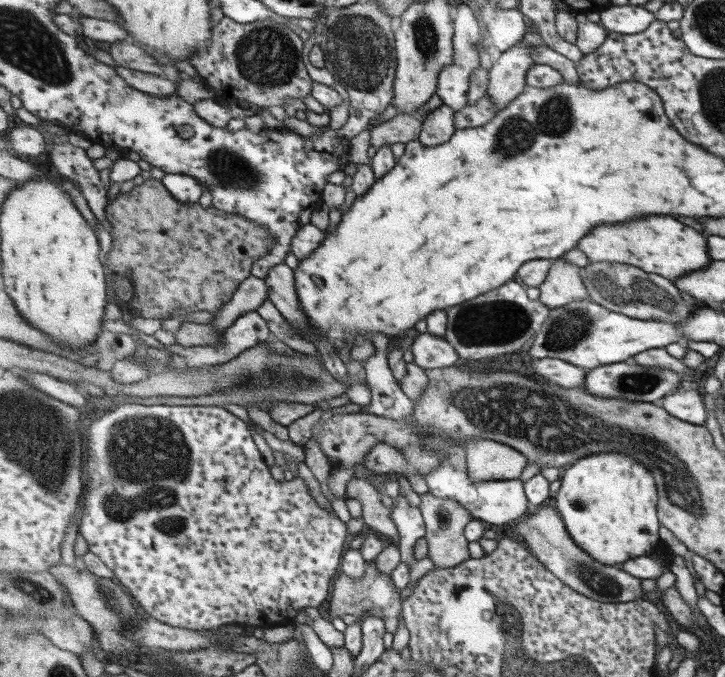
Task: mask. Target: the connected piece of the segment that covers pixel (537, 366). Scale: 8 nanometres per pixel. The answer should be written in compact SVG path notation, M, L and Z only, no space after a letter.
M560 358L532 359L531 367L536 374L563 387L579 387L587 380L586 368Z

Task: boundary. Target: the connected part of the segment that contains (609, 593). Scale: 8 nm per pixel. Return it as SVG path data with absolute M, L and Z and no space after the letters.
M533 506L523 519L513 523L512 532L522 538L528 548L545 563L547 569L553 571L567 585L572 586L580 594L598 602L625 603L641 600L647 592L643 589L642 580L629 574L621 566L607 566L597 562L589 552L585 552L577 542L569 535L561 519L560 511L556 507Z

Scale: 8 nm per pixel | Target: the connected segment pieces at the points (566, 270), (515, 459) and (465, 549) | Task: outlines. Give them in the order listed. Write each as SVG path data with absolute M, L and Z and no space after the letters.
M554 259L547 279L539 287L540 301L552 309L573 301L590 299L579 272L579 266L565 259Z
M467 438L465 446L468 450L468 476L473 483L520 479L523 470L528 466L525 455L513 446L495 440Z
M433 494L422 496L420 509L426 523L426 540L429 541L428 558L435 564L436 569L459 566L469 556L469 540L466 538L466 527L474 520L473 513L457 500L443 500Z

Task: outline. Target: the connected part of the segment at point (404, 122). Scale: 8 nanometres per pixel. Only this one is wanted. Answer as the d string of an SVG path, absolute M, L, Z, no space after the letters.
M398 114L392 120L371 129L371 146L378 150L385 144L406 144L417 140L421 134L422 122L413 118L411 114Z

